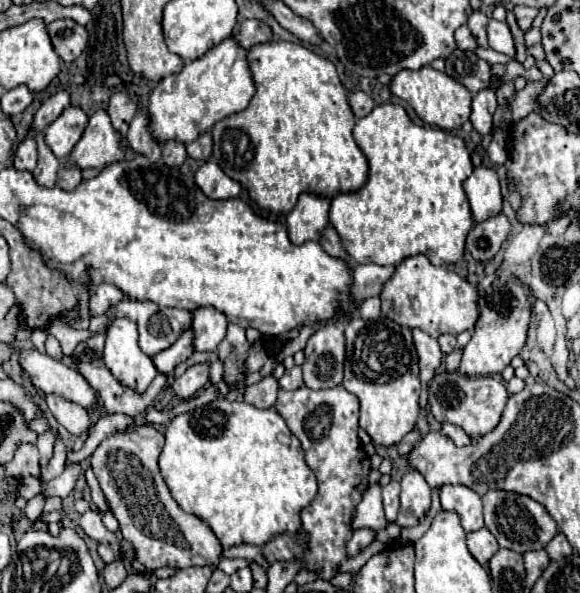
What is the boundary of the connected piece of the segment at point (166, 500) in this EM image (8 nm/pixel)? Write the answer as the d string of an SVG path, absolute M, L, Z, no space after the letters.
M150 423L114 431L92 453L92 469L120 523L122 537L136 549L136 557L148 569L158 567L216 567L222 561L222 545L212 529L178 507L158 469L164 435Z

